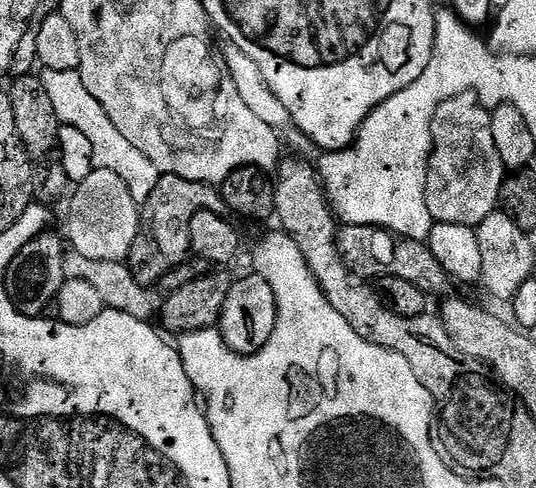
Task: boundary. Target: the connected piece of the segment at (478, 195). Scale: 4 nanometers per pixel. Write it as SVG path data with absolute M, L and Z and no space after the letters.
M474 92L459 94L437 108L433 119L433 154L427 161L429 166L427 206L436 223L476 228L492 212L498 211L501 191L507 179L507 169L503 158L499 158L499 149L495 146L494 135L491 134L492 117L492 111L483 103L482 97L476 96Z

